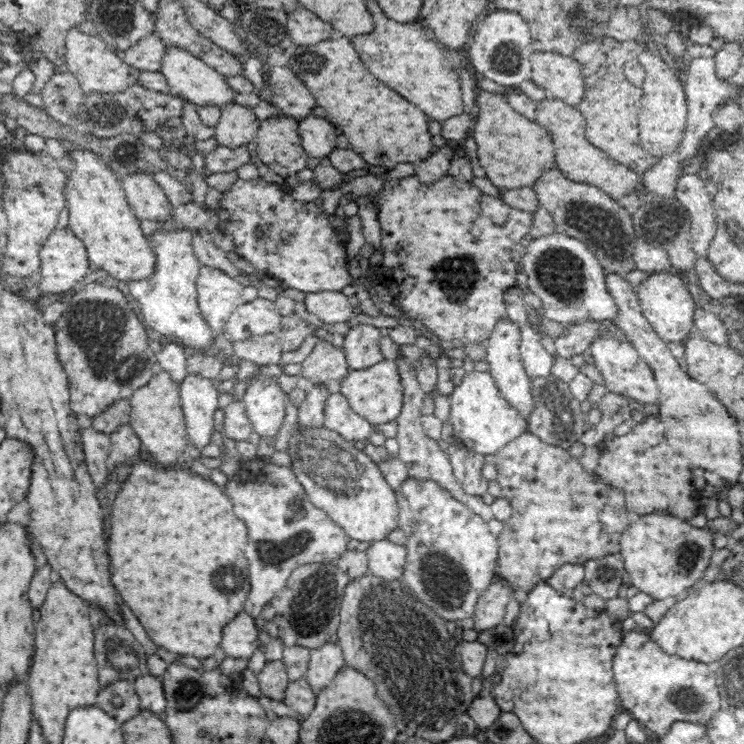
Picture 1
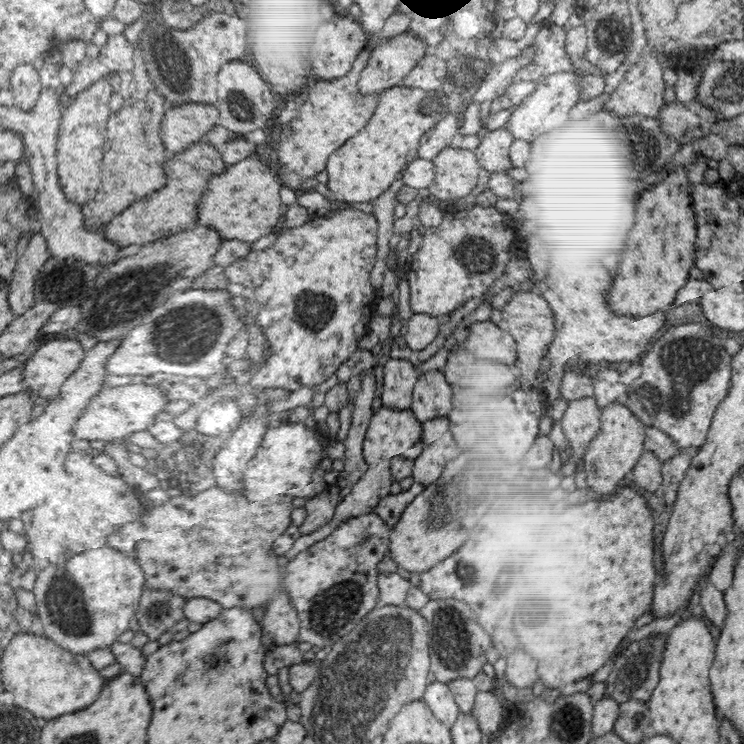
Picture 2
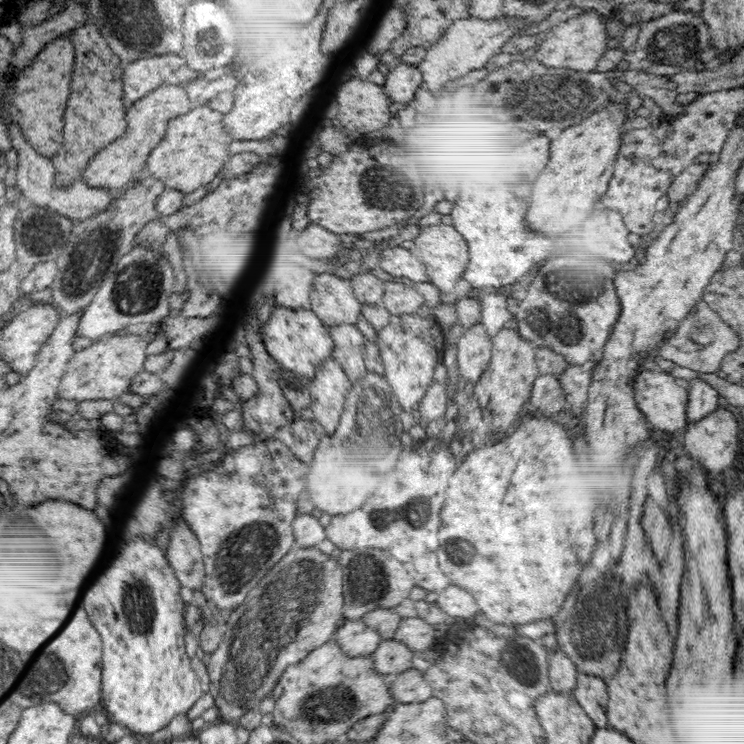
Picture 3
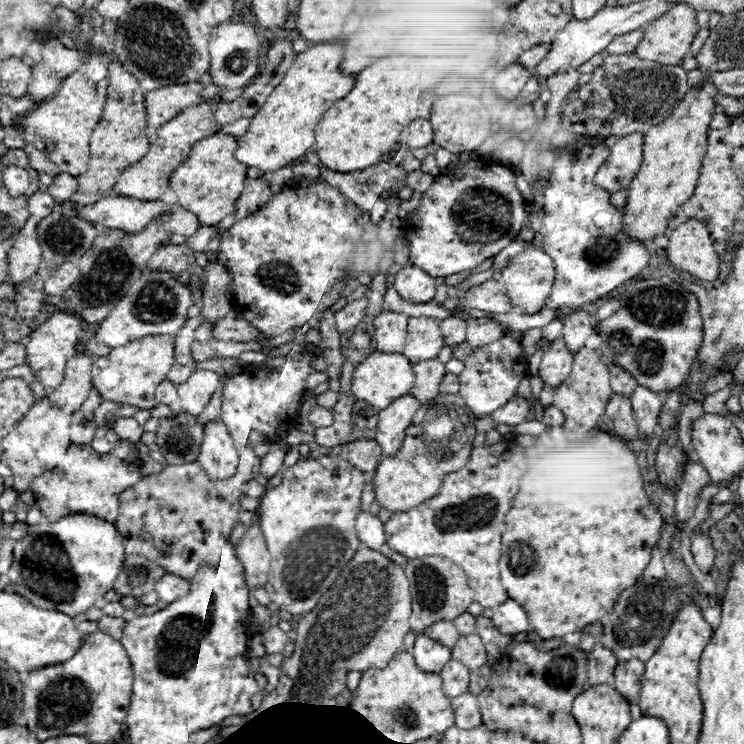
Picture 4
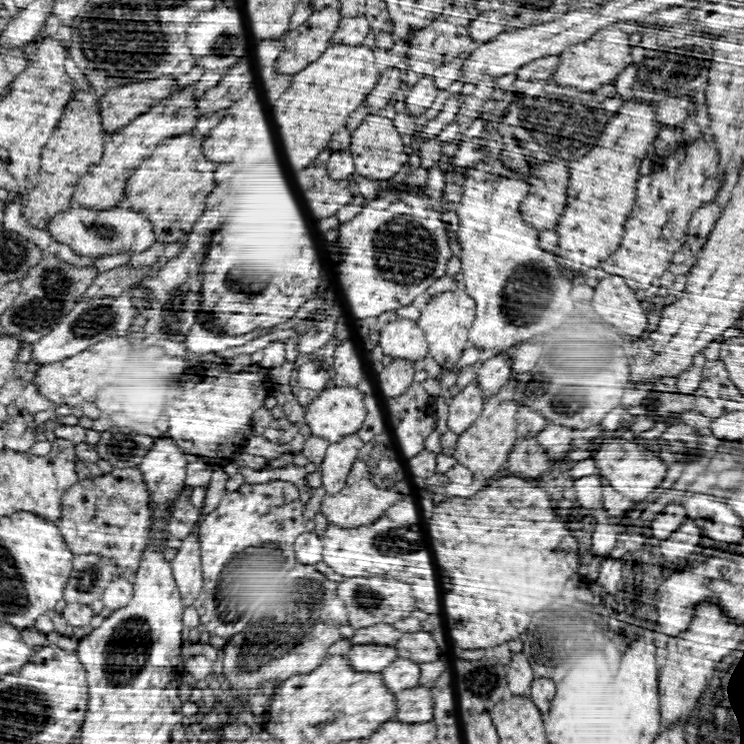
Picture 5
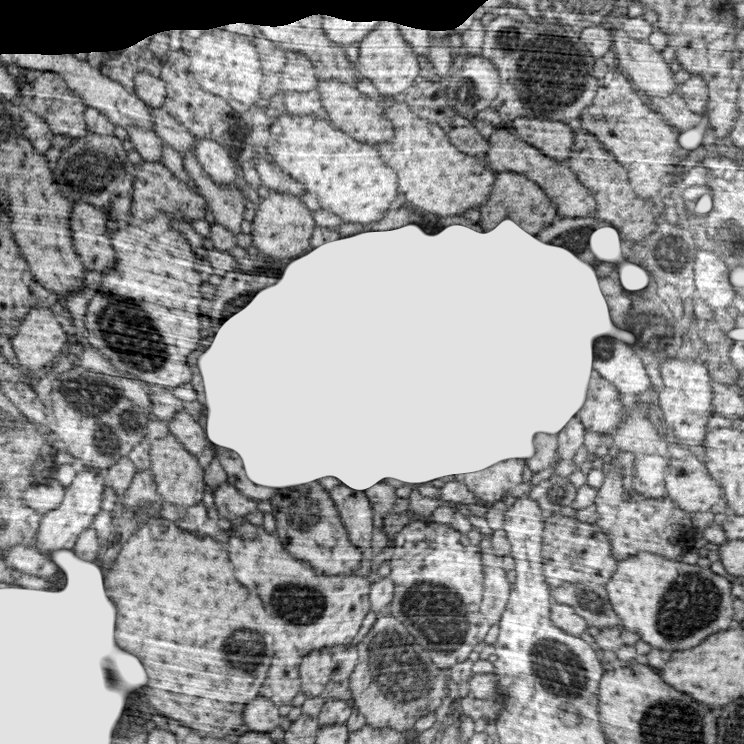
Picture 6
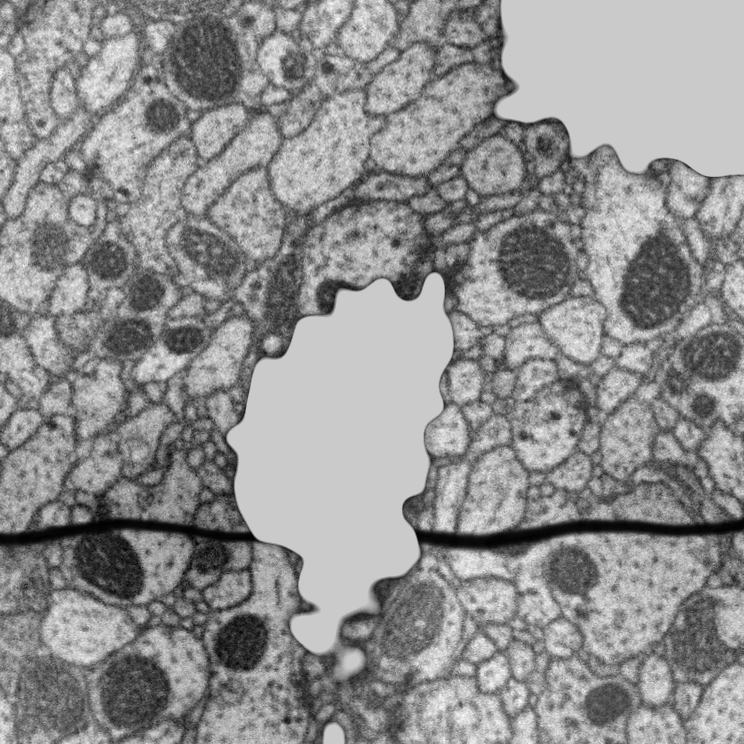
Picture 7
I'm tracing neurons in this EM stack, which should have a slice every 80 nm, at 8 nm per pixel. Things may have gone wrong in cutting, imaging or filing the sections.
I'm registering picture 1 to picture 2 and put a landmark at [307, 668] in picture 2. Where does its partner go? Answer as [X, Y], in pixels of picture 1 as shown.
[466, 648]

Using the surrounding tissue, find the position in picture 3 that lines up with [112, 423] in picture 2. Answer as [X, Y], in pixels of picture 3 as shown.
[91, 386]

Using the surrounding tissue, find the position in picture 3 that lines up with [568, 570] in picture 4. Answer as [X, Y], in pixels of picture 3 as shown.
[512, 557]

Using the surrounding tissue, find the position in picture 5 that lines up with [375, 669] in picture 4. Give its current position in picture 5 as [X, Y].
[298, 678]

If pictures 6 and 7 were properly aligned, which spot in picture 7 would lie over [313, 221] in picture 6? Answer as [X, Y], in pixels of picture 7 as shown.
[467, 166]

